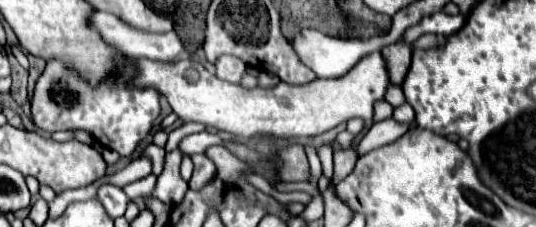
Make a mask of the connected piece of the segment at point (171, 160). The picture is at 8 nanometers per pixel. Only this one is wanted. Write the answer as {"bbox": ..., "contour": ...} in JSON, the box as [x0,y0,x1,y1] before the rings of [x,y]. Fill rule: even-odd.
{"bbox":[137,148,189,210],"contour":[[[179,148],[165,156],[165,168],[157,178],[157,184],[155,184],[153,192],[149,196],[139,196],[137,198],[139,210],[147,208],[147,200],[161,200],[167,206],[175,206],[175,204],[179,204],[183,200],[183,196],[189,190],[189,186],[179,174],[181,158],[183,158],[183,154],[181,154]]]}

